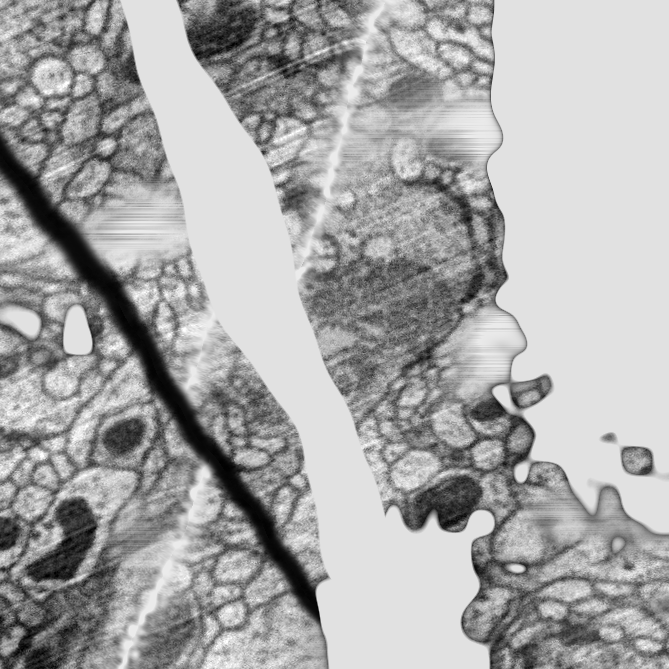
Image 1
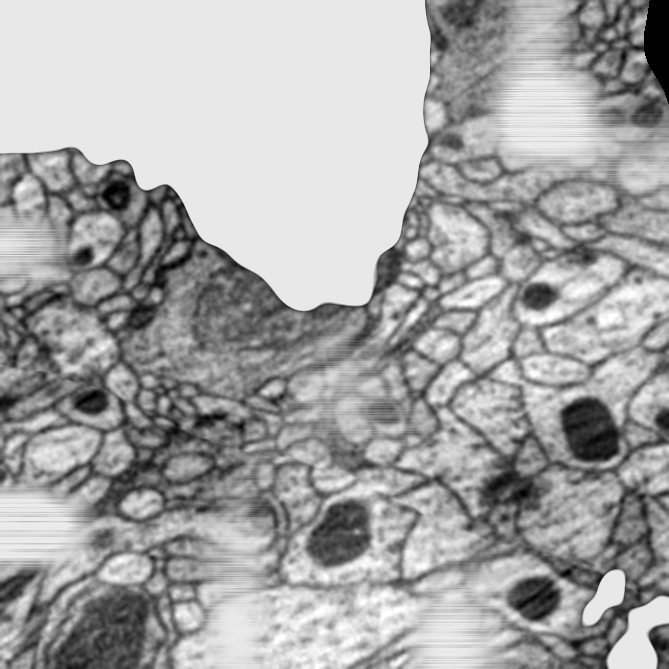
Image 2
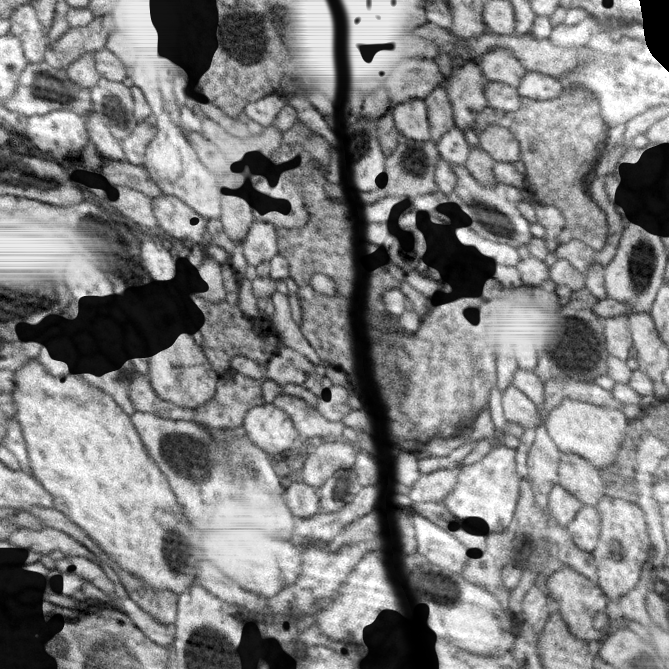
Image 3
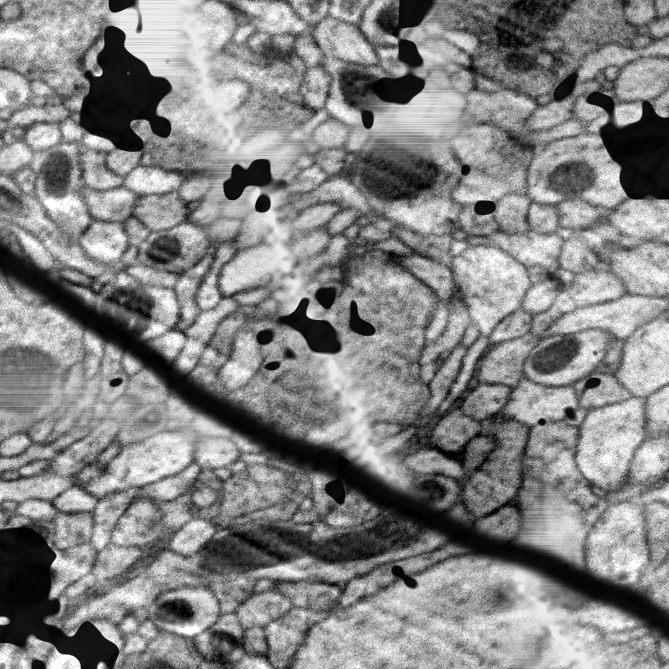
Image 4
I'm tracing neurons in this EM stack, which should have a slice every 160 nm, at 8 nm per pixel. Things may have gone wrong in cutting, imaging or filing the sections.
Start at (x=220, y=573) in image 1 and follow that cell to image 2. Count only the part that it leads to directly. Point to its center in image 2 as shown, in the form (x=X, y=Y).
(x=179, y=570)

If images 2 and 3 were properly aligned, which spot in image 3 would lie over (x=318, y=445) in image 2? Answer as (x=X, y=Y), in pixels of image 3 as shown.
(x=289, y=435)

